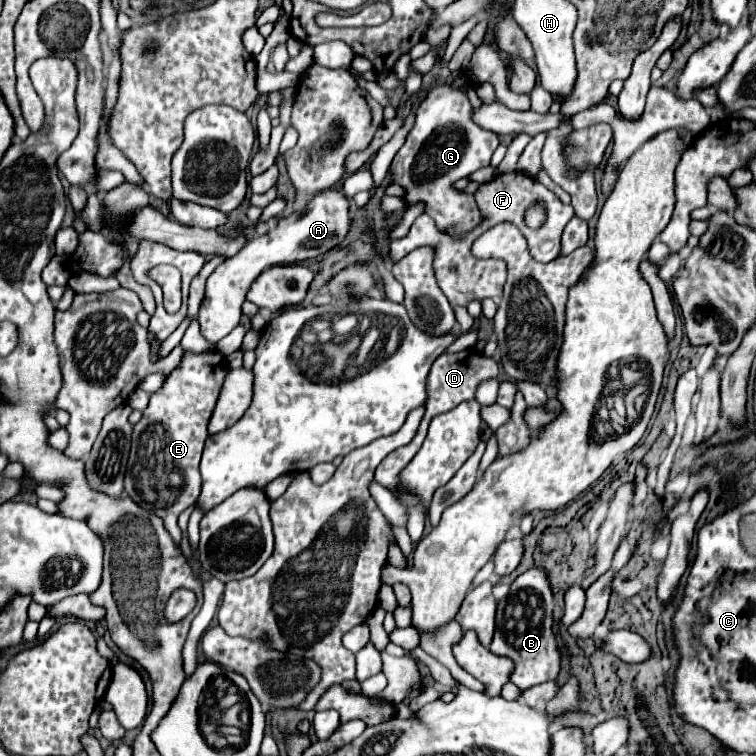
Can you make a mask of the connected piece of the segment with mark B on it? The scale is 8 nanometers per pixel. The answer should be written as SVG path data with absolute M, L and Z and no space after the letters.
M531 568L521 574L513 584L509 594L497 604L497 626L489 650L495 656L505 656L513 660L515 670L509 680L519 688L527 690L535 684L555 680L561 664L561 650L557 638L551 630L553 626L553 606L555 598L547 580L547 574L541 568Z

